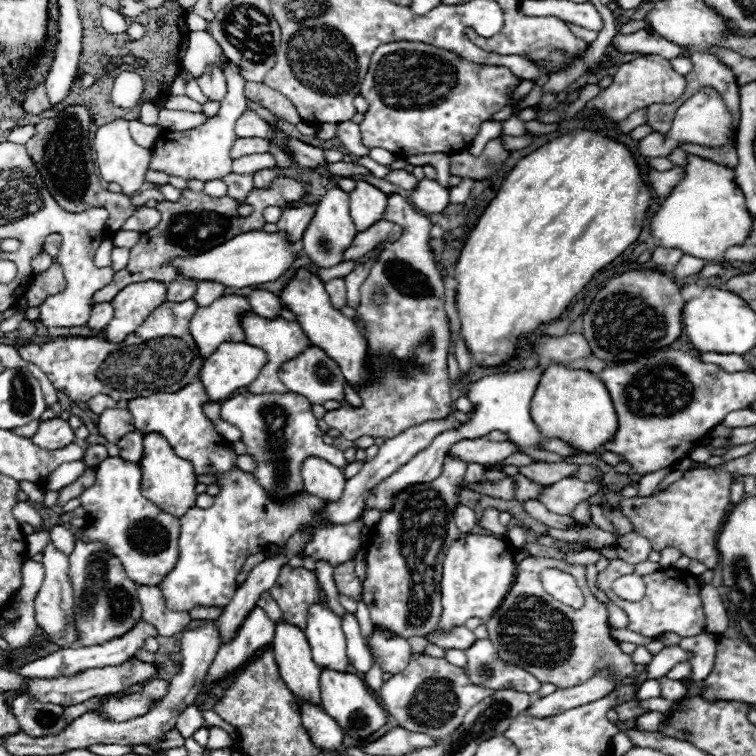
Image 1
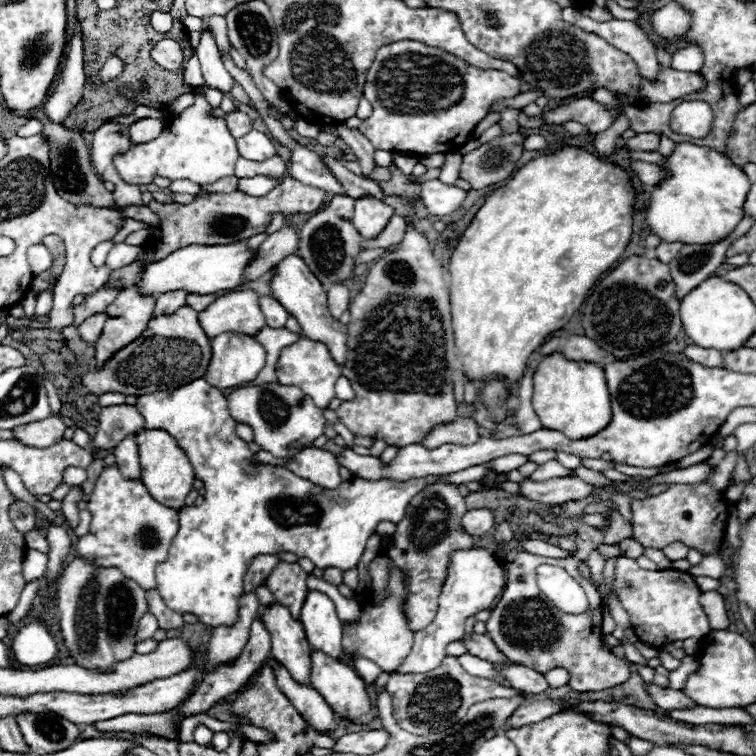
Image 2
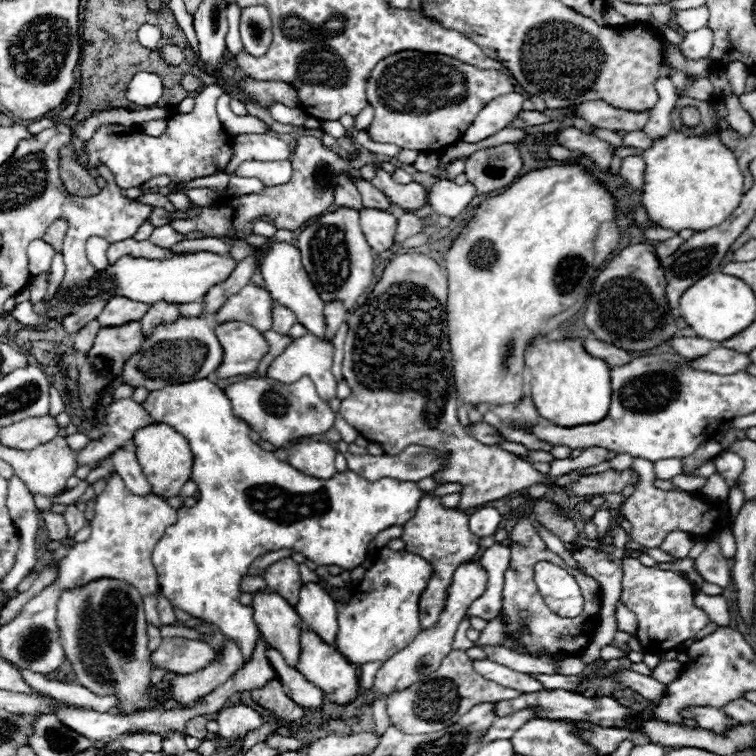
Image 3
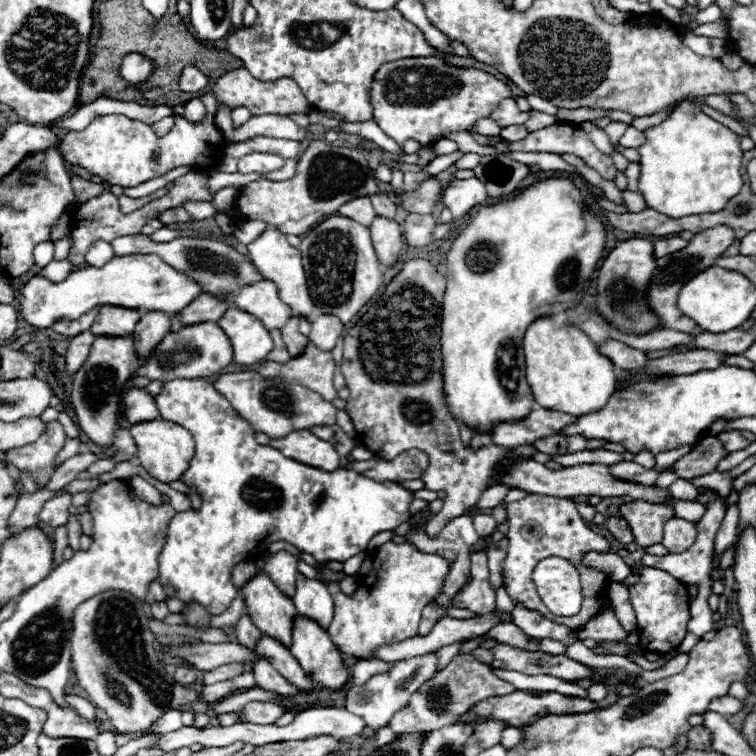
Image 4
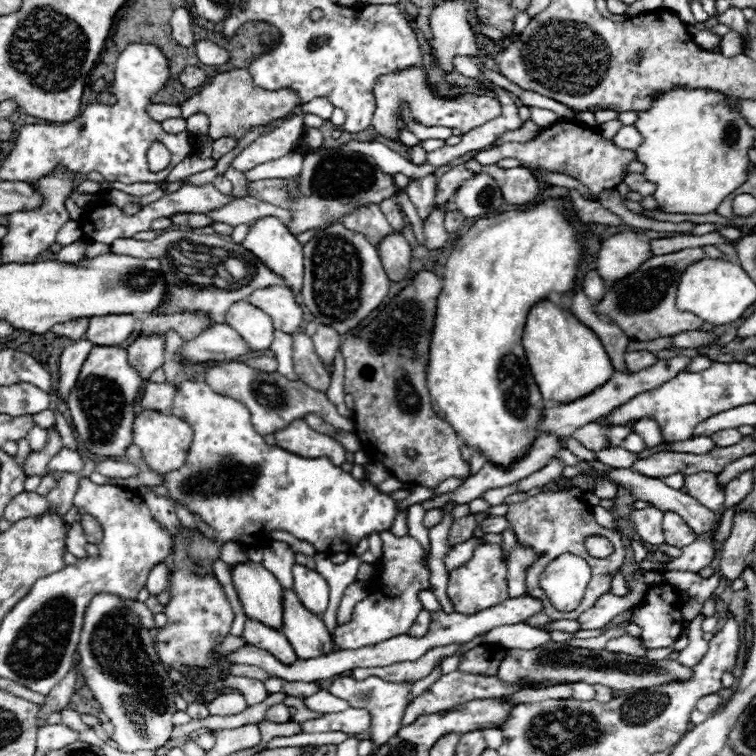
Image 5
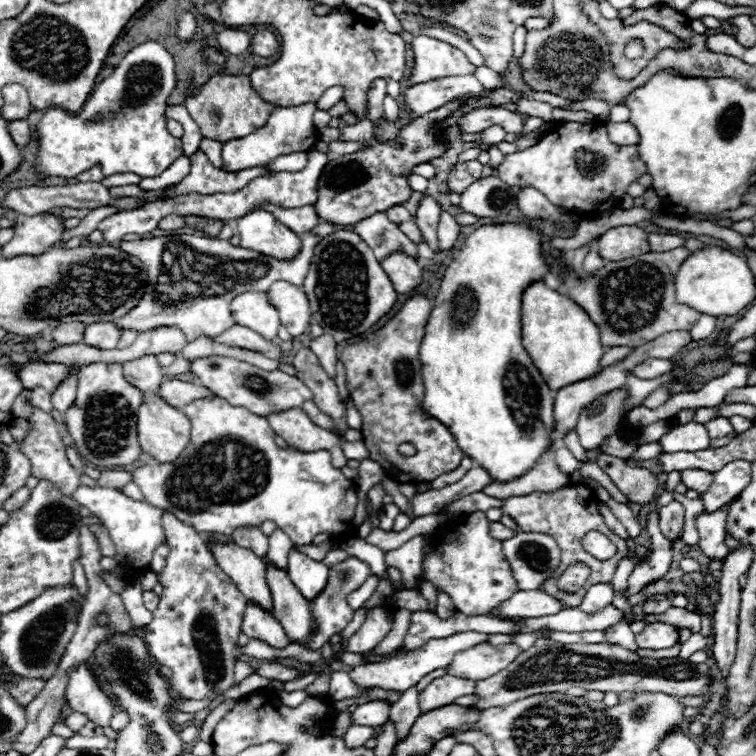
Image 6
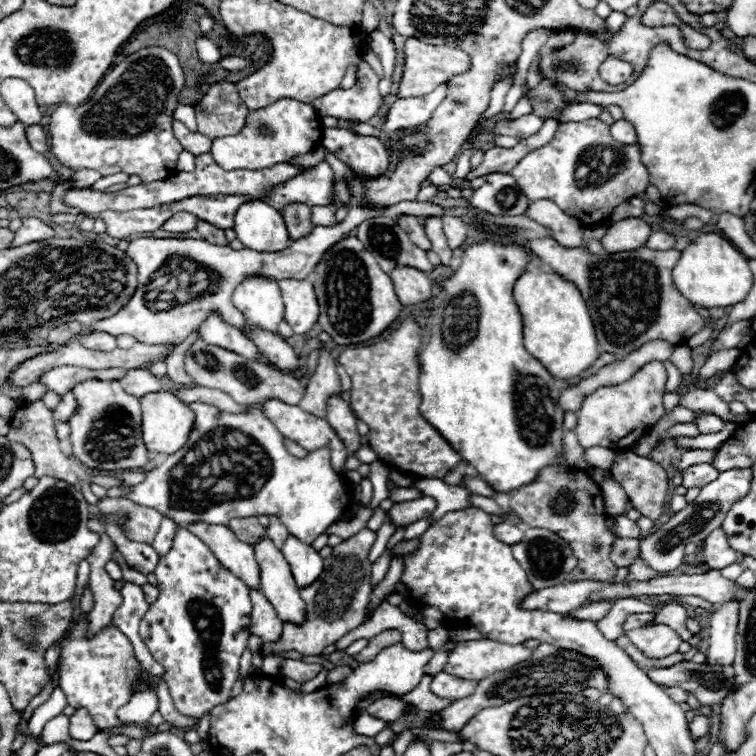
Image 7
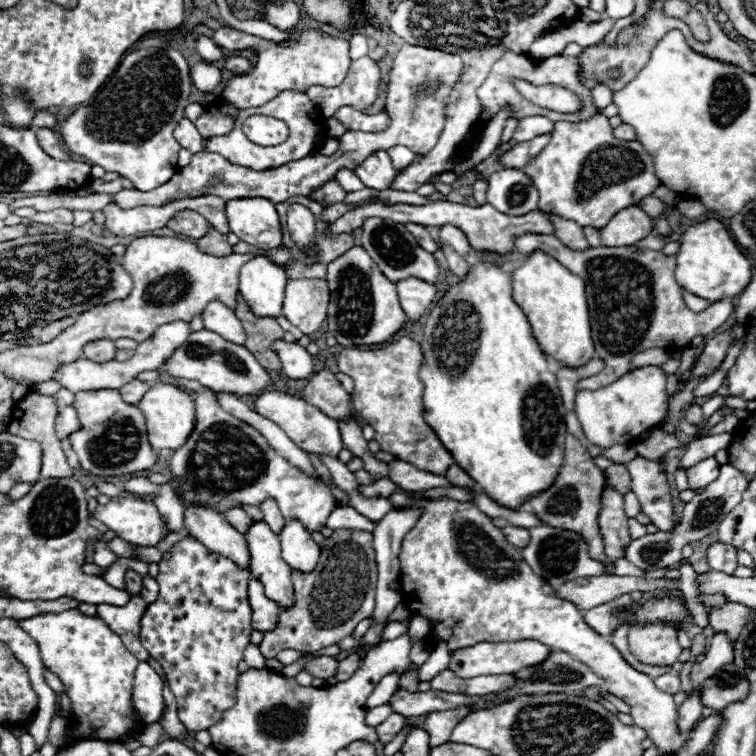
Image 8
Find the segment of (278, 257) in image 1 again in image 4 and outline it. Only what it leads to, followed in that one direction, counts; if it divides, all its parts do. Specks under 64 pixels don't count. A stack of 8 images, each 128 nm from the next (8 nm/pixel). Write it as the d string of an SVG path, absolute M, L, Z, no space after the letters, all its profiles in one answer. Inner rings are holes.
M132 254L114 256L102 268L86 266L70 272L62 282L54 284L40 272L34 274L24 286L16 288L22 318L36 328L50 328L58 320L74 320L96 306L120 306L134 310L158 310L176 314L188 306L198 294L200 286L182 272L168 266L156 254Z

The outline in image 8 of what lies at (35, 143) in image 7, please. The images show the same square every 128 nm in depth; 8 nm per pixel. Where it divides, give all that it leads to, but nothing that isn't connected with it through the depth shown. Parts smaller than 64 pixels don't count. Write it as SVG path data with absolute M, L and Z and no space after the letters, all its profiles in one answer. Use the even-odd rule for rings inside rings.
M36 128L36 136L38 136L38 142L44 148L44 152L48 152L48 156L54 156L56 160L72 160L70 152L60 142L60 136L54 130L50 130L50 128Z

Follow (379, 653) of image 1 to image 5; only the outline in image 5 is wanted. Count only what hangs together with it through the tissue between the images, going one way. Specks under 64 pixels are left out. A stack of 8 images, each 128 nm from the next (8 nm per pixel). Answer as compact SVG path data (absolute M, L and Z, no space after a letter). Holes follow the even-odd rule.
M380 532L380 538L384 542L384 560L380 562L382 574L380 578L372 580L372 592L368 598L354 606L352 620L334 630L332 640L340 650L358 650L380 644L398 634L408 634L414 618L422 610L418 590L430 588L430 570L420 562L424 550L418 540L410 536L396 538L392 532ZM468 540L468 542L462 542L462 544L454 546L448 552L448 556L446 556L446 568L448 570L454 570L460 564L464 564L472 556L472 550L474 550L474 540Z

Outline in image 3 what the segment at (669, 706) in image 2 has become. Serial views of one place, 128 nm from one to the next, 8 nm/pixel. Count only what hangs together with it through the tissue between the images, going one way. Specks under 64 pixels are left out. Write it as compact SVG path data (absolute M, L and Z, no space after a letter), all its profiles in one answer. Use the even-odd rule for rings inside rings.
M620 670L616 674L610 674L612 678L616 678L620 684L624 684L626 688L638 692L642 698L646 700L660 700L662 694L664 694L664 684L654 680L652 676L644 676L644 674L638 674L638 672L632 672L632 670ZM712 706L684 710L682 716L696 720L700 728L708 728L710 732L718 732L718 736L722 736L722 732L728 732L732 726L736 726L734 720L730 720L722 710L712 708Z

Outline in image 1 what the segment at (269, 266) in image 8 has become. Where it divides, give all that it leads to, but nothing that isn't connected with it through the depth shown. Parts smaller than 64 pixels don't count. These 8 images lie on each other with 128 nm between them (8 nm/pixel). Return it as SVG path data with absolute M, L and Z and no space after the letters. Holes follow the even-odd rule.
M222 342L214 350L214 354L206 358L206 362L202 366L202 372L200 372L200 382L204 384L208 396L214 402L226 400L234 390L254 382L264 364L266 364L266 352L262 352L260 348L254 348L246 342Z

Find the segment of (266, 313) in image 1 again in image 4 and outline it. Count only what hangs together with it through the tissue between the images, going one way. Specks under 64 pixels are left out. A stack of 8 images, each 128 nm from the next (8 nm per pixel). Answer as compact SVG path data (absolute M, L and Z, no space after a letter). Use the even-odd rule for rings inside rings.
M294 316L294 318L290 318L288 324L280 330L280 332L282 332L282 338L284 338L284 342L286 342L286 348L288 348L288 352L290 352L292 358L294 358L294 356L300 356L300 354L306 350L306 344L310 342L308 336L304 336L304 334L298 332L298 322L300 322L300 318Z

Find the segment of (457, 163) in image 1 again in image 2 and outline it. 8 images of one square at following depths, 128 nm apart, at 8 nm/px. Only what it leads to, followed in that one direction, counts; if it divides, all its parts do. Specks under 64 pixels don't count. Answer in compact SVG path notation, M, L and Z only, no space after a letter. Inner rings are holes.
M508 134L498 136L496 140L484 144L482 148L466 154L460 166L460 178L468 180L474 190L482 190L486 186L508 180L516 162L524 152L524 136Z

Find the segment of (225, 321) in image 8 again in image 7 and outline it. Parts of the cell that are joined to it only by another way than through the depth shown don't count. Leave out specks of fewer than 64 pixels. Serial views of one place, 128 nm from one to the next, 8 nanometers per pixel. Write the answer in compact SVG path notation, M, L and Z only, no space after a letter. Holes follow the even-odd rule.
M210 312L210 316L204 320L204 324L200 326L200 336L214 346L238 352L250 360L256 360L258 348L254 346L254 342L250 338L246 338L242 334L242 330L226 324L218 312Z

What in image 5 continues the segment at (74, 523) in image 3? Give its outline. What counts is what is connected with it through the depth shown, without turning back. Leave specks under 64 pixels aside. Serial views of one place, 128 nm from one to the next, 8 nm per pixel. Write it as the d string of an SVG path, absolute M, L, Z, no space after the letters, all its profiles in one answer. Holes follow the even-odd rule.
M74 522L74 524L70 526L68 540L66 540L68 552L74 554L76 558L86 558L86 556L88 556L88 554L86 554L86 544L88 544L88 540L86 540L86 534L84 534L80 522Z

